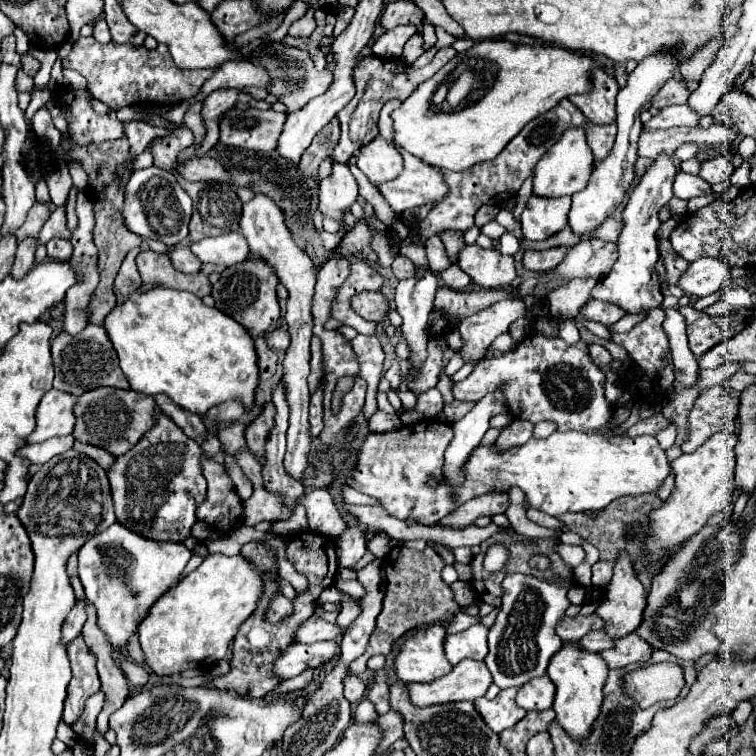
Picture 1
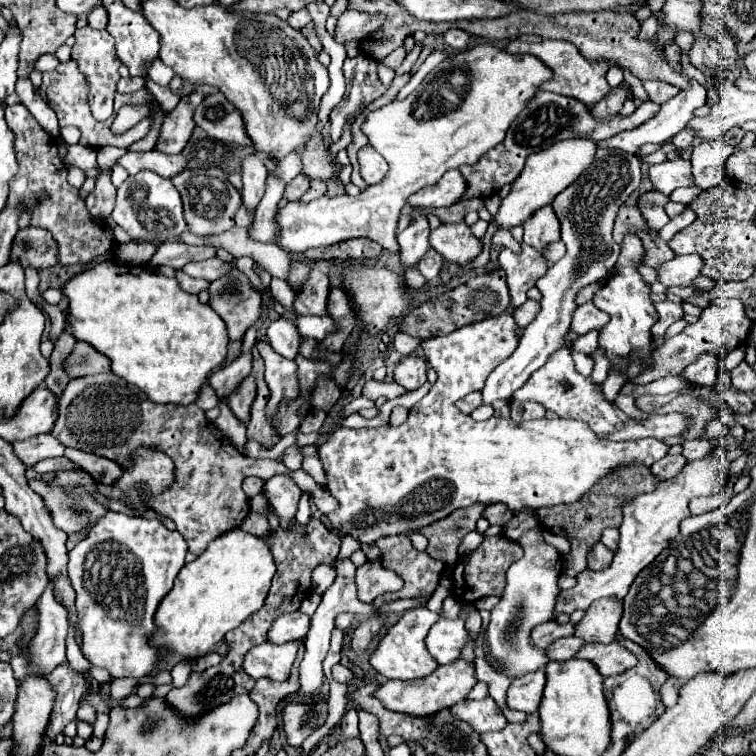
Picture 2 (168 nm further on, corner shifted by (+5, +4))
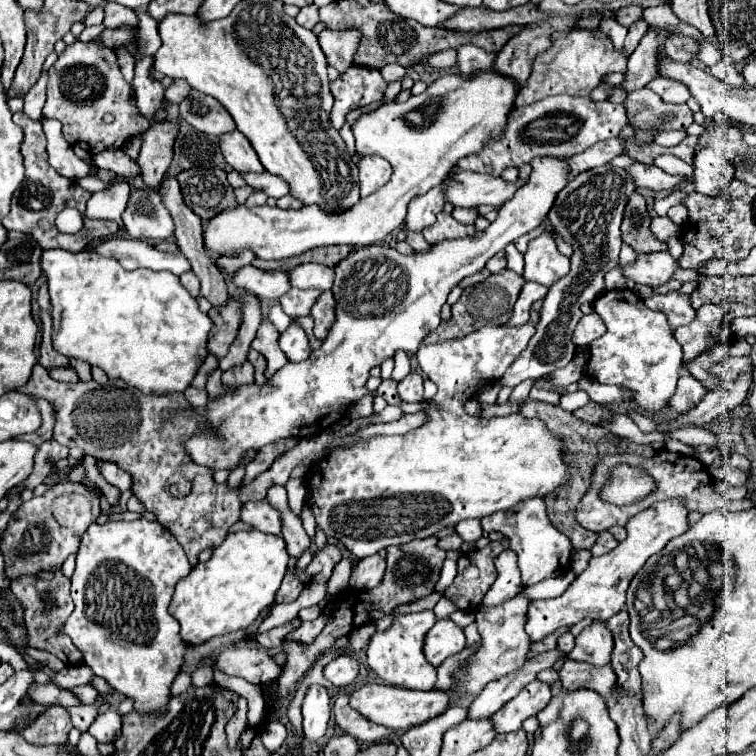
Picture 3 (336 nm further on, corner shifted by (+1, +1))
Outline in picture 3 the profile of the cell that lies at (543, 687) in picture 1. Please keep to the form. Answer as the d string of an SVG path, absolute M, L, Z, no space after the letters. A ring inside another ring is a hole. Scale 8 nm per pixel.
M533 680L529 682L517 698L513 698L511 702L507 702L503 706L503 710L497 710L491 716L491 724L493 730L497 734L507 734L507 732L515 732L521 728L523 720L537 716L551 700L551 688L545 682Z

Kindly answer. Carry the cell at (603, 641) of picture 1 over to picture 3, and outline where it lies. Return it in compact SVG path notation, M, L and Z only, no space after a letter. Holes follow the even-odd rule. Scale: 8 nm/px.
M549 650L543 652L531 660L527 660L521 668L517 668L515 672L491 682L491 686L485 686L483 692L471 702L467 718L489 718L491 714L495 714L501 706L505 706L505 702L513 700L525 684L529 684L531 680L535 680L535 674L551 668L555 664L557 658L561 658L563 654L559 650Z

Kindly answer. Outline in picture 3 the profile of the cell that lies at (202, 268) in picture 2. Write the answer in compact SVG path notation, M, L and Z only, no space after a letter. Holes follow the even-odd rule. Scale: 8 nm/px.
M251 264L243 266L233 276L233 282L235 282L235 286L255 292L259 298L267 298L267 300L279 300L283 294L287 294L291 290L289 272L283 272L283 270L263 272Z

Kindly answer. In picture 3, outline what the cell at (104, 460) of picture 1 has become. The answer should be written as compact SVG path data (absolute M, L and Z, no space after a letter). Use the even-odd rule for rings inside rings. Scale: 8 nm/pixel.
M99 462L97 466L99 466L101 474L105 476L105 480L107 480L109 484L117 486L121 492L125 492L125 490L129 490L129 488L131 488L133 478L131 478L131 474L129 474L129 472L121 470L119 466L113 466L111 462Z

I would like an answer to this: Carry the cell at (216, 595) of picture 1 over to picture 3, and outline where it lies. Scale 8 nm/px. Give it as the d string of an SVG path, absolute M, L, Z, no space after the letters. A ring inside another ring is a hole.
M259 530L227 534L207 562L199 562L191 574L179 580L171 614L181 624L181 638L187 644L203 644L213 636L229 634L251 626L257 616L275 602L289 562L285 540Z

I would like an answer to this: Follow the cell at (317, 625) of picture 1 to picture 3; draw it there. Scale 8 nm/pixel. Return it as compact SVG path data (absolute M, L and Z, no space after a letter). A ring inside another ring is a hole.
M283 624L283 626L271 628L271 630L263 632L263 634L259 634L259 636L257 636L257 642L259 642L261 646L265 646L265 648L277 648L291 630L293 630L291 624Z

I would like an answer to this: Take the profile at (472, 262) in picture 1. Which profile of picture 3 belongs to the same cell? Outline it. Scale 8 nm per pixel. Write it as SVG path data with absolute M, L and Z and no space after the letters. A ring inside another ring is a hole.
M439 212L437 222L423 230L423 236L429 244L439 242L443 238L465 238L465 236L473 236L473 234L475 234L475 226L465 226L465 224L457 222L451 214L445 214L445 212Z

